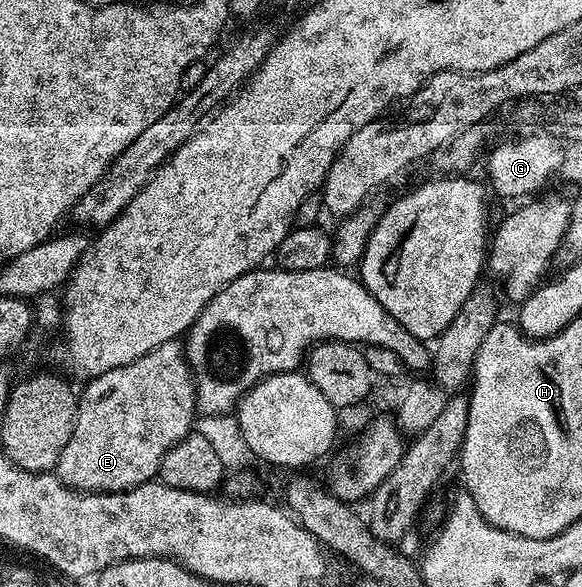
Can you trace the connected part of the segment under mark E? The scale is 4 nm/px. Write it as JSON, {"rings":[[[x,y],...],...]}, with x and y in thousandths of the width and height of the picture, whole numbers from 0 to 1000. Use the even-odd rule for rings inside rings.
{"rings":[[[306,579],[277,584],[263,598],[242,605],[215,625],[194,625],[174,639],[155,644],[139,663],[136,698],[129,709],[125,741],[112,755],[93,807],[122,833],[144,840],[208,840],[237,826],[251,826],[273,804],[278,779],[308,750],[330,736],[338,712],[335,695],[335,644],[321,622],[316,589]]]}

